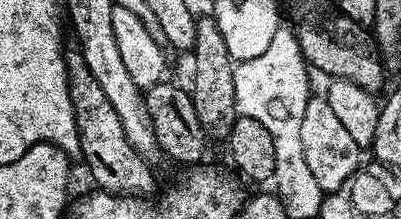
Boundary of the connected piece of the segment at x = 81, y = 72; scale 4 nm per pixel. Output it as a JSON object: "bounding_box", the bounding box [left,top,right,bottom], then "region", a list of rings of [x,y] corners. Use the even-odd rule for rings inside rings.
{"bounding_box":[66,48,154,195],"region":[[[67,48],[66,77],[72,99],[72,111],[78,128],[80,139],[81,160],[86,160],[90,173],[99,190],[104,193],[119,195],[146,195],[154,177],[146,166],[147,158],[139,153],[138,148],[128,143],[128,135],[124,133],[124,123],[116,113],[116,107],[108,103],[108,95],[104,95],[104,87],[96,81],[88,63],[84,63],[84,55],[77,48]]]}

